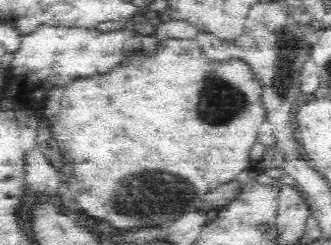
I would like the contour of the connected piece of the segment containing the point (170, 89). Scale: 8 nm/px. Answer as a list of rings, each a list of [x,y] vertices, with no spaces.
[[[166,39],[160,41],[160,49],[152,57],[132,57],[124,69],[112,69],[112,73],[104,77],[84,77],[80,81],[72,81],[64,89],[64,99],[60,105],[58,115],[52,121],[52,137],[60,145],[62,163],[64,163],[64,192],[73,200],[73,207],[81,209],[90,217],[96,217],[100,221],[108,221],[116,229],[144,229],[152,225],[167,226],[188,209],[199,208],[202,197],[210,191],[214,191],[218,185],[233,181],[238,173],[247,171],[250,163],[250,149],[257,143],[259,129],[264,122],[265,110],[262,104],[261,85],[257,84],[252,71],[244,65],[244,61],[226,61],[216,63],[208,59],[198,46],[196,39]]]

